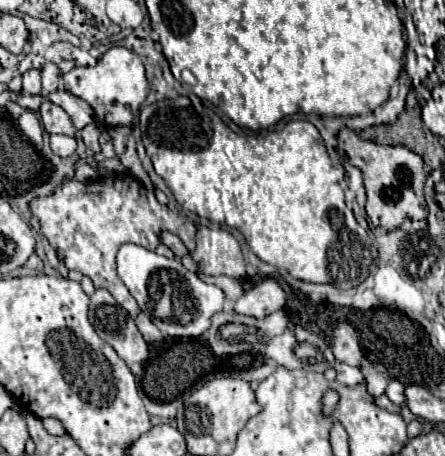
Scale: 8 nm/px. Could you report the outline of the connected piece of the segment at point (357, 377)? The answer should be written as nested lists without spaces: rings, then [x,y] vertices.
[[[336,360],[336,364],[334,364],[334,368],[336,368],[336,372],[338,372],[338,380],[342,382],[342,384],[346,384],[346,386],[354,386],[356,382],[362,382],[362,372],[356,368],[356,366],[348,366],[348,364],[344,364],[344,362],[338,362]]]

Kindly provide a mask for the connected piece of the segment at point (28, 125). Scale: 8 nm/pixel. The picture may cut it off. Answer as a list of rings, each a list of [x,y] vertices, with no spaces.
[[[24,112],[18,118],[18,126],[26,134],[31,144],[38,150],[43,146],[43,129],[40,120],[34,116],[34,112]]]

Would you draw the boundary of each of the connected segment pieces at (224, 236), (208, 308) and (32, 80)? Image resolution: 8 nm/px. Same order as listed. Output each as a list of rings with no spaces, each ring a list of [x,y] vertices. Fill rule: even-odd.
[[[198,226],[192,258],[198,264],[198,270],[210,276],[246,276],[246,262],[242,258],[240,244],[228,230]]]
[[[124,244],[118,250],[118,276],[138,302],[140,310],[172,338],[196,338],[210,326],[210,316],[222,310],[224,292],[202,282],[194,272],[186,270],[180,260],[170,260],[136,244]]]
[[[28,70],[22,82],[22,92],[26,94],[40,94],[40,72],[38,70]]]

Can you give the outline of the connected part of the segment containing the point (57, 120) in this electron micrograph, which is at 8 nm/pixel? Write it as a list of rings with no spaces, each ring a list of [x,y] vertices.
[[[44,100],[40,106],[42,114],[42,124],[48,134],[66,134],[66,136],[76,136],[76,130],[68,118],[68,114],[54,102]]]

